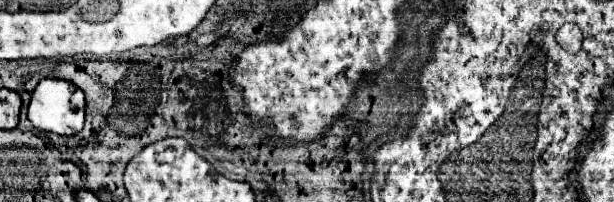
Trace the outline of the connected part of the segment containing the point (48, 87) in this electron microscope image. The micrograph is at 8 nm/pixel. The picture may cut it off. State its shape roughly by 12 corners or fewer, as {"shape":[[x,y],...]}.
{"shape":[[42,79],[28,119],[42,131],[84,127],[84,93],[64,79]]}

